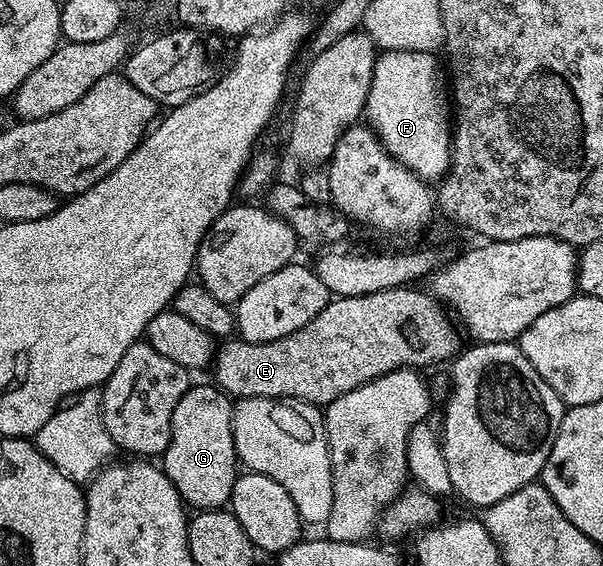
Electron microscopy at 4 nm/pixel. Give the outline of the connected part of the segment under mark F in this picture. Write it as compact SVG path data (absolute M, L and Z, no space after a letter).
M388 49L380 52L375 58L373 83L367 96L366 120L374 129L379 141L409 171L413 171L423 181L438 183L442 181L447 168L451 166L451 138L453 136L453 113L449 108L449 89L445 84L445 73L439 70L435 62L435 53L421 51L393 51Z

